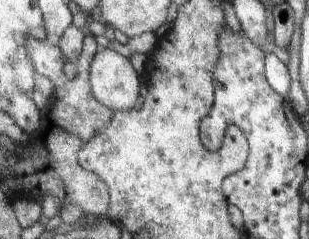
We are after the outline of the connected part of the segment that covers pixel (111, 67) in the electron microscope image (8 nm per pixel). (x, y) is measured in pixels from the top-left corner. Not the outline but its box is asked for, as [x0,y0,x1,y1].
[89,48,144,111]

